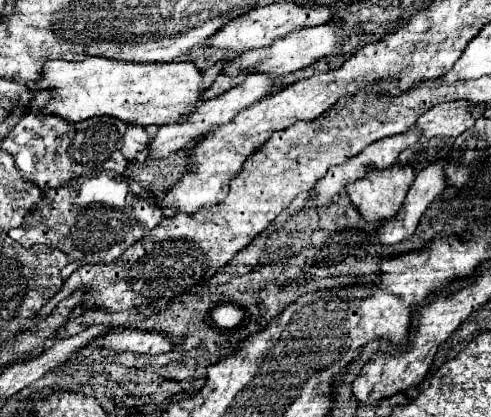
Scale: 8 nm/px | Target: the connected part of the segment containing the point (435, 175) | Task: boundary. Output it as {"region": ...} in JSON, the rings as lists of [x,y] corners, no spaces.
{"region":[[[442,161],[422,169],[412,187],[406,193],[406,201],[396,215],[396,221],[384,223],[376,229],[374,243],[382,245],[396,245],[406,239],[410,239],[420,225],[420,217],[424,211],[430,207],[430,203],[444,191],[446,181],[444,181],[444,171],[442,171]]]}

